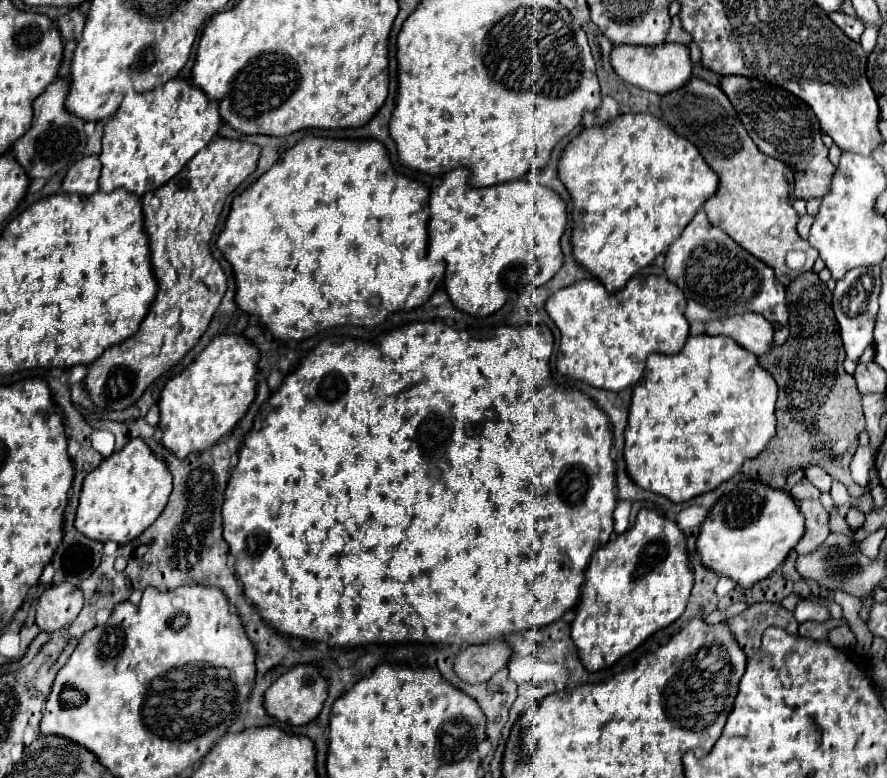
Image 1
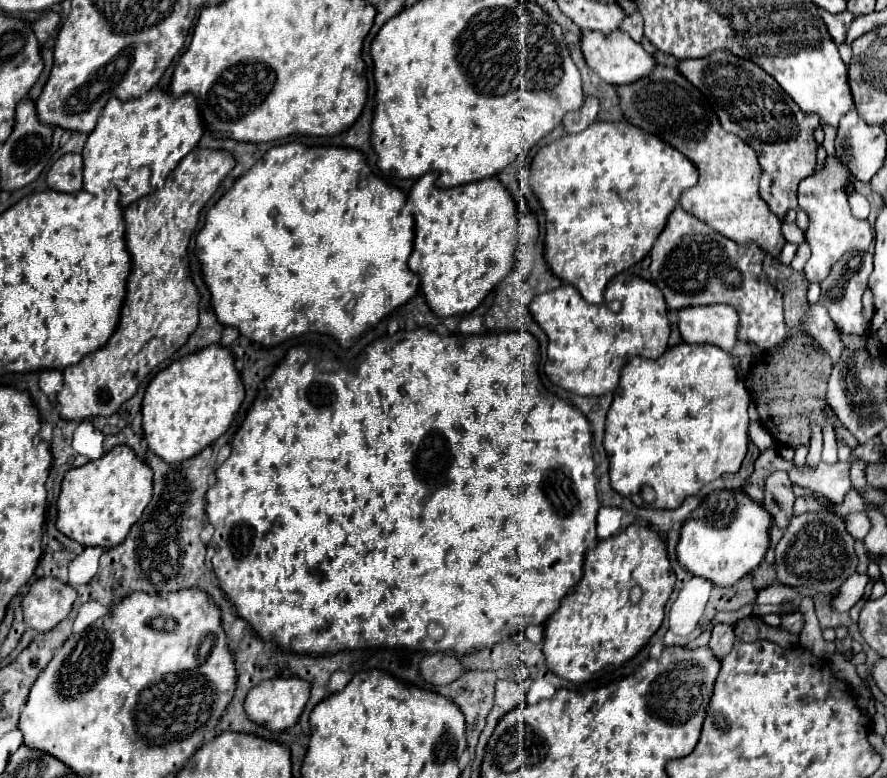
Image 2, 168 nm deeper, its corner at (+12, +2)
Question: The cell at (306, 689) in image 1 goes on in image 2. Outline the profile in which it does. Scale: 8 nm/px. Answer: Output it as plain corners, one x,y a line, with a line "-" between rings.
274,677
274,679
262,681
254,689
250,689
246,703
244,703
244,709
254,723
264,725
272,731
286,731
300,719
308,699
310,699
310,683
308,681
298,679
298,677
290,677
290,679

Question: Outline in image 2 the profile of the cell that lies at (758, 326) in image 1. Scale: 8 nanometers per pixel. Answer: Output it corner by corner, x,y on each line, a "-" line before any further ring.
730,305
686,307
678,311
678,319
686,343
710,343
728,353
738,343
738,313

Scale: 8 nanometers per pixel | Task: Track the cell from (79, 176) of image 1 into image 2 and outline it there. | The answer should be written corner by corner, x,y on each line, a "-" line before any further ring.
68,153
60,157
46,175
46,183
54,191
76,193
82,189
82,157

